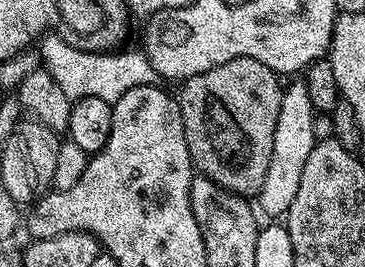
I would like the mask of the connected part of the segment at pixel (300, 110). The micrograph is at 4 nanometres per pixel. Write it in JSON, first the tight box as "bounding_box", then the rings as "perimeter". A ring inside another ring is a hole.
{"bounding_box":[258,80,318,219],"perimeter":[[[303,80],[293,81],[296,82],[289,89],[287,86],[280,95],[278,127],[274,131],[274,151],[270,155],[270,167],[258,194],[261,209],[259,212],[264,212],[268,219],[283,218],[290,203],[294,203],[294,194],[298,192],[298,183],[302,180],[302,167],[306,167],[306,159],[318,140],[318,134],[315,133],[318,117],[310,103],[310,95]]]}

